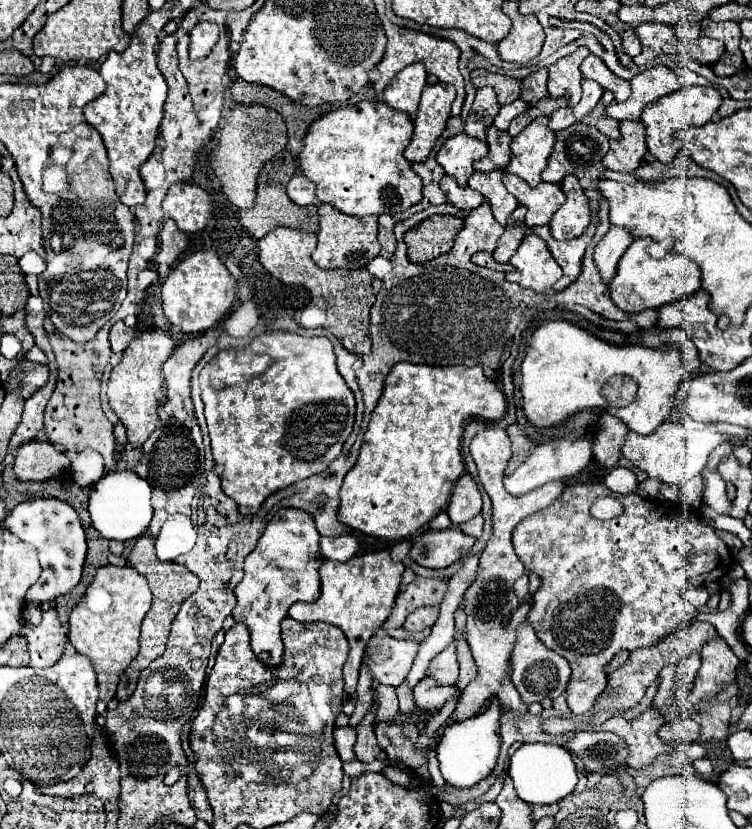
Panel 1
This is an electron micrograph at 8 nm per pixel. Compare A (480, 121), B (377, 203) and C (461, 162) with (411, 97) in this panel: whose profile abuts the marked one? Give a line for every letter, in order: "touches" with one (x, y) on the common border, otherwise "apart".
A: apart
B: touches (395, 109)
C: apart

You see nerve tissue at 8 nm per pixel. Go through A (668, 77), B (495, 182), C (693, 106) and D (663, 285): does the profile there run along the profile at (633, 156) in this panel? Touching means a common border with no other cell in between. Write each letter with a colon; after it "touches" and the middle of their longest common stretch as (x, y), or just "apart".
A: touches (629, 119)
B: apart
C: touches (645, 134)
D: apart

